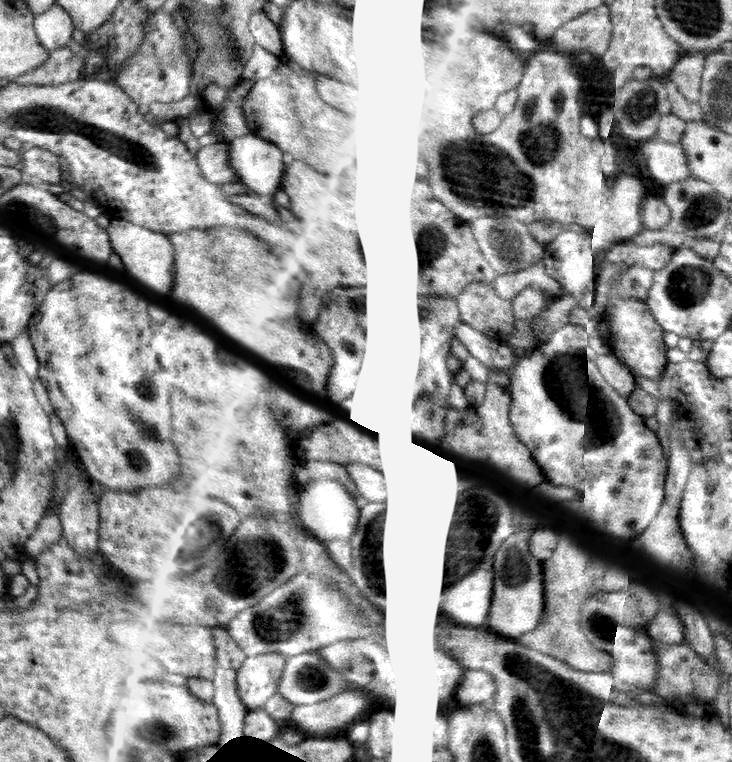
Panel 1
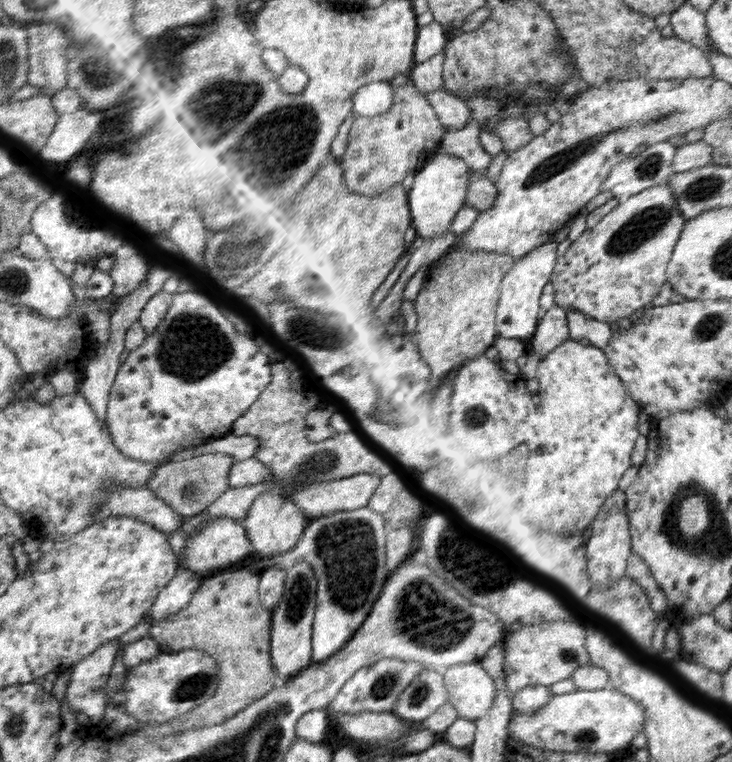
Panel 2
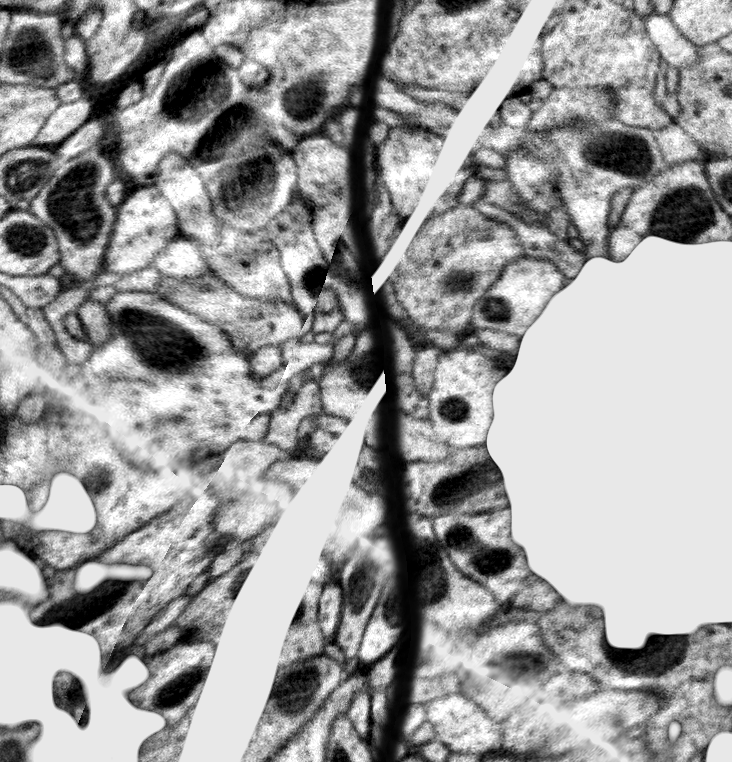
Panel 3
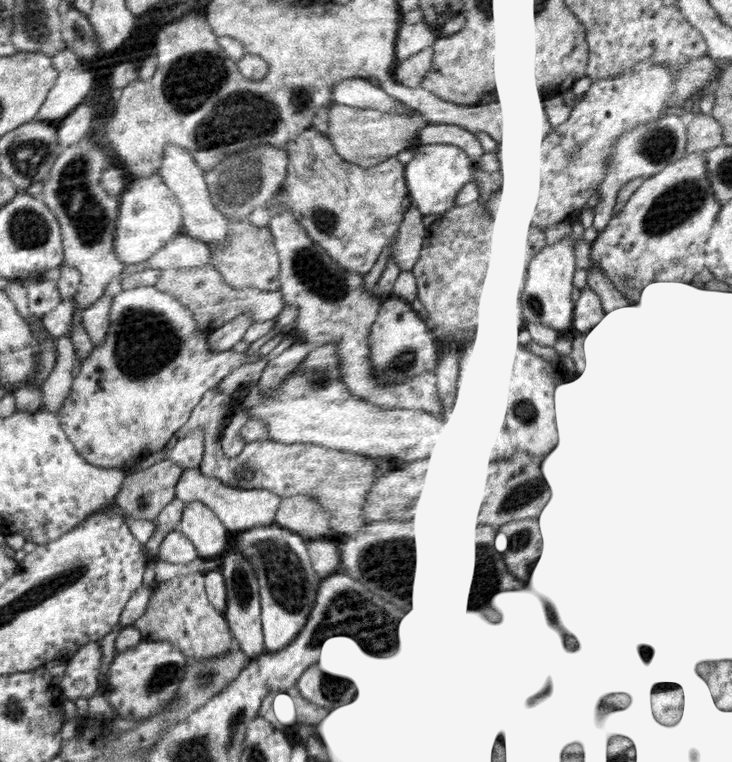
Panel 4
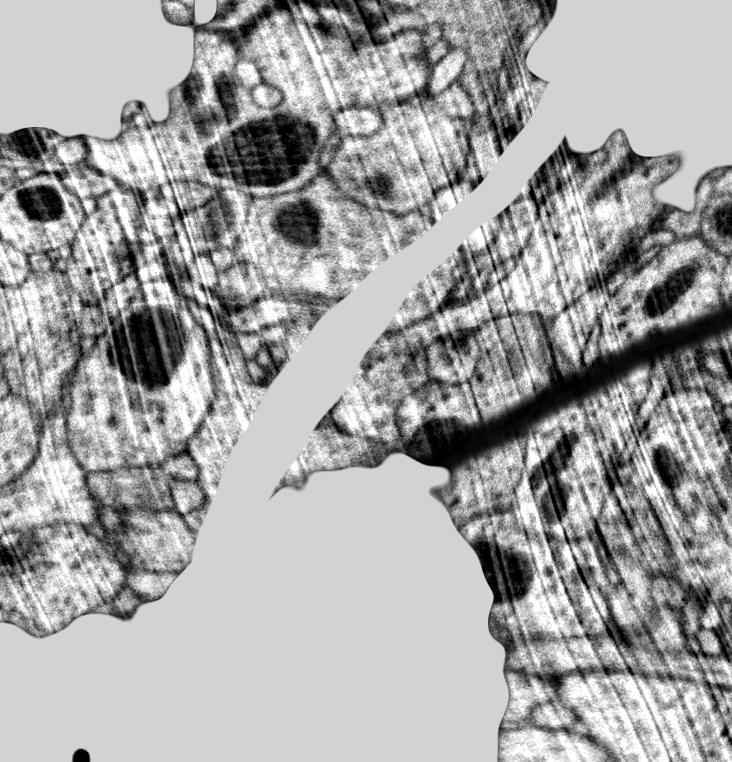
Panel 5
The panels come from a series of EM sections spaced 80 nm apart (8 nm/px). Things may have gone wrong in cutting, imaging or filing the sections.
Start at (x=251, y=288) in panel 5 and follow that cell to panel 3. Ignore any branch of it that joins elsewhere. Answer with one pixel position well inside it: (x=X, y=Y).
(x=252, y=269)

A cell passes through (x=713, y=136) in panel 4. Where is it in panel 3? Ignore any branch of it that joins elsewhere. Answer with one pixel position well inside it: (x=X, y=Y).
(x=677, y=144)

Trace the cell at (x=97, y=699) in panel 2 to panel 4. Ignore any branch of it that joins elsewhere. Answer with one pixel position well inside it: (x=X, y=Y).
(x=81, y=679)

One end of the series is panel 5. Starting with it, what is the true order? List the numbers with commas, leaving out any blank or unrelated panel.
5, 1, 2, 4, 3

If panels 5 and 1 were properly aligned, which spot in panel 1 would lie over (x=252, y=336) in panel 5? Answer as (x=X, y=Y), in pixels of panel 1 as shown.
(x=475, y=360)

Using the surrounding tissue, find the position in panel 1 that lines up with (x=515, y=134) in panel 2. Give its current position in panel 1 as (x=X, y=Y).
(x=177, y=124)

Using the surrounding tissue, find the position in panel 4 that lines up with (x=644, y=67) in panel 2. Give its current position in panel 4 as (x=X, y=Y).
(x=643, y=43)

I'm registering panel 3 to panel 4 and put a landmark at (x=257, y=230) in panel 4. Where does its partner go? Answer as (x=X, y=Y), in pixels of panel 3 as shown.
(x=266, y=252)

